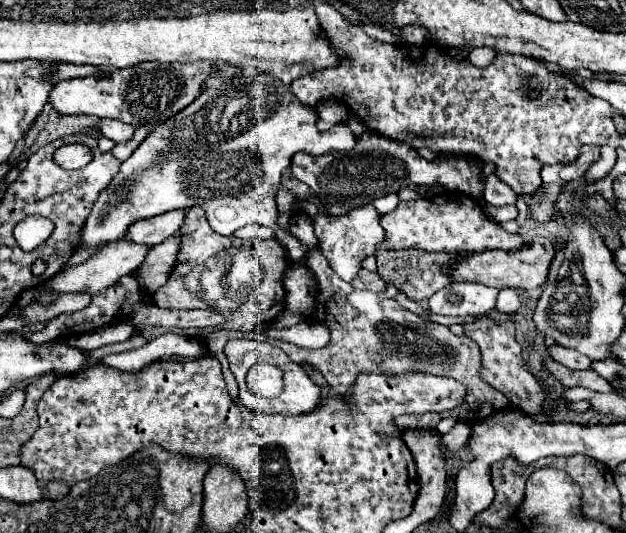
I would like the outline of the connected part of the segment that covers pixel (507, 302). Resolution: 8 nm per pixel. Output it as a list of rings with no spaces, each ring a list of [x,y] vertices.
[[[501,289],[499,297],[497,297],[497,311],[513,315],[517,309],[519,309],[517,291],[513,291],[513,289]]]

